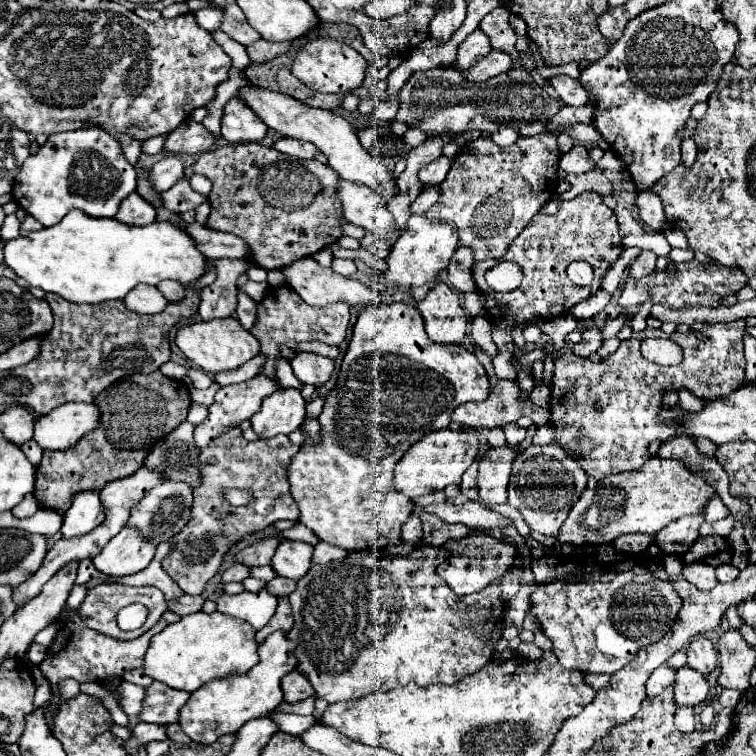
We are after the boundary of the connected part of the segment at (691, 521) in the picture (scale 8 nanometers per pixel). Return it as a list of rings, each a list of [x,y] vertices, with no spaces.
[[[700,513],[698,517],[682,517],[670,523],[656,535],[656,545],[664,553],[676,553],[676,555],[686,553],[690,545],[696,541],[698,527],[702,521],[704,521],[704,515]]]

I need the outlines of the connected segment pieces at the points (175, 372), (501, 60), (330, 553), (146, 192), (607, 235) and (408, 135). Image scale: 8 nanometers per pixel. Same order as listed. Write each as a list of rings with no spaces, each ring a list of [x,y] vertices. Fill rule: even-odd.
[[[172,361],[164,363],[164,365],[160,367],[160,371],[162,371],[166,377],[170,377],[170,379],[180,379],[182,375],[186,375],[186,371],[182,371],[182,367],[176,365],[176,363],[172,363]]]
[[[492,49],[484,59],[478,61],[478,65],[470,67],[468,71],[464,71],[464,75],[472,83],[478,83],[478,81],[486,81],[490,77],[496,77],[500,73],[508,73],[510,69],[514,69],[514,65],[516,65],[514,59],[506,51]]]
[[[318,543],[312,553],[312,563],[330,563],[330,561],[346,557],[346,553],[348,553],[346,549],[340,549],[340,547],[334,547],[328,543]]]
[[[136,163],[136,175],[138,175],[138,189],[136,189],[136,193],[138,193],[140,197],[144,197],[148,203],[152,203],[154,207],[162,209],[164,203],[162,203],[160,193],[154,189],[154,185],[152,185],[152,181],[150,181],[150,169],[146,169],[144,165]]]
[[[584,191],[578,197],[560,203],[556,225],[554,229],[548,229],[546,235],[548,235],[546,243],[536,241],[534,245],[536,257],[530,257],[530,259],[536,259],[536,261],[528,261],[528,265],[526,263],[520,265],[524,271],[524,279],[518,289],[514,289],[512,293],[494,293],[490,287],[480,289],[480,293],[486,297],[490,305],[486,313],[494,327],[502,327],[502,329],[524,327],[524,325],[552,319],[566,313],[578,301],[590,297],[600,289],[600,279],[624,249],[622,239],[618,235],[618,223],[616,223],[614,211],[608,209],[602,203],[600,195],[594,191]],[[572,261],[588,261],[594,267],[594,281],[590,287],[576,287],[568,279],[566,267]]]
[[[408,129],[404,134],[405,142],[412,148],[422,145],[427,140],[427,135],[420,129]]]

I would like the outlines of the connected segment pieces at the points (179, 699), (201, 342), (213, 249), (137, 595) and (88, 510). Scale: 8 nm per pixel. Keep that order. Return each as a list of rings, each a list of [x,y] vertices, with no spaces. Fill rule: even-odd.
[[[154,681],[146,687],[146,697],[142,701],[142,711],[138,713],[138,717],[146,723],[174,723],[178,721],[178,709],[182,709],[188,697],[188,693],[170,689],[160,681]]]
[[[234,317],[188,323],[188,325],[178,329],[176,345],[196,367],[200,367],[200,369],[204,369],[206,373],[212,373],[212,375],[218,373],[218,371],[224,371],[224,369],[234,369],[234,367],[246,363],[248,359],[256,357],[258,351],[260,351],[258,339],[254,339],[254,335],[250,335]]]
[[[190,223],[182,227],[196,243],[196,247],[208,257],[208,259],[220,259],[220,257],[230,257],[230,259],[246,259],[248,249],[246,243],[230,233],[214,231],[208,229],[202,223]]]
[[[102,583],[102,585],[96,585],[96,587],[88,589],[88,595],[86,595],[86,599],[82,601],[82,605],[80,605],[80,615],[82,615],[82,619],[86,621],[86,625],[88,625],[90,629],[94,629],[94,631],[98,631],[98,633],[104,633],[104,635],[108,635],[108,637],[114,637],[114,639],[118,639],[118,641],[132,641],[132,639],[140,637],[142,633],[146,633],[146,631],[162,617],[164,611],[166,611],[166,599],[164,599],[162,591],[158,591],[156,587],[136,587],[122,585],[120,583]],[[130,603],[142,603],[142,605],[146,605],[148,611],[150,611],[150,613],[148,613],[148,621],[146,621],[140,629],[122,631],[122,629],[118,629],[116,613],[118,613],[122,607],[130,605]]]
[[[86,491],[74,495],[72,507],[64,513],[64,523],[62,523],[62,537],[72,539],[78,535],[86,535],[92,529],[96,529],[104,521],[104,511],[102,503],[98,499],[98,491]]]

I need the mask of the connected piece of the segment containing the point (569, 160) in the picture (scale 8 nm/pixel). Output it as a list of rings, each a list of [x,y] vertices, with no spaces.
[[[574,145],[560,159],[560,169],[564,169],[566,173],[586,173],[586,171],[592,171],[594,165],[588,159],[588,149],[584,145]]]

